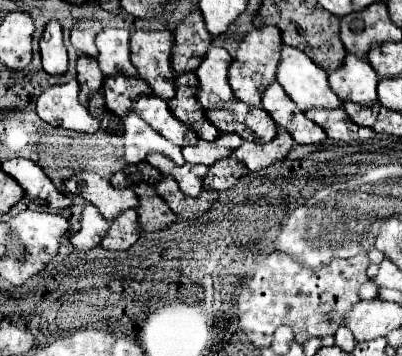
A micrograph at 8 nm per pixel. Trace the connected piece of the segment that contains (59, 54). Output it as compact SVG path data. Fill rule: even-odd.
M59 22L47 24L39 46L41 46L43 70L47 74L65 74L69 66L69 58L67 58L67 48L63 44L63 32Z

